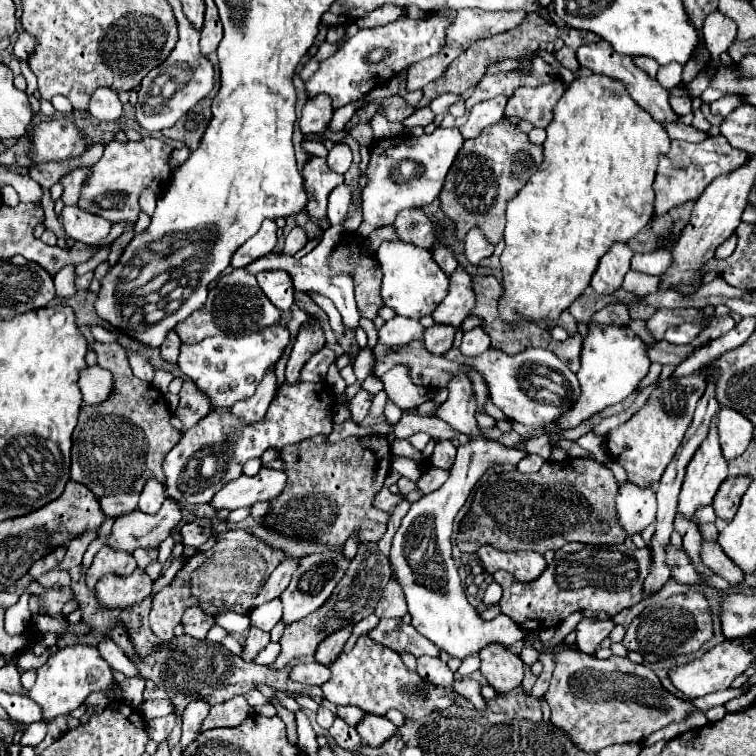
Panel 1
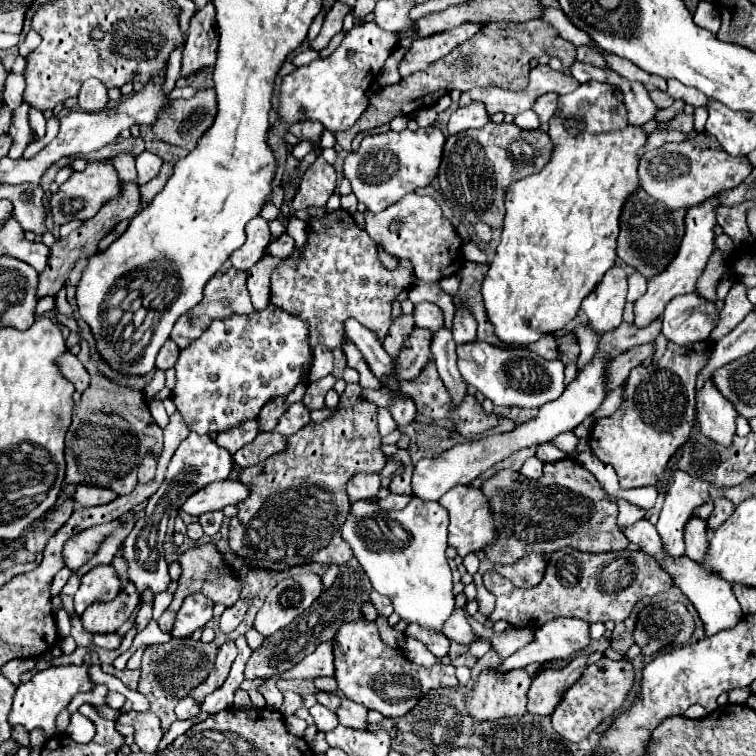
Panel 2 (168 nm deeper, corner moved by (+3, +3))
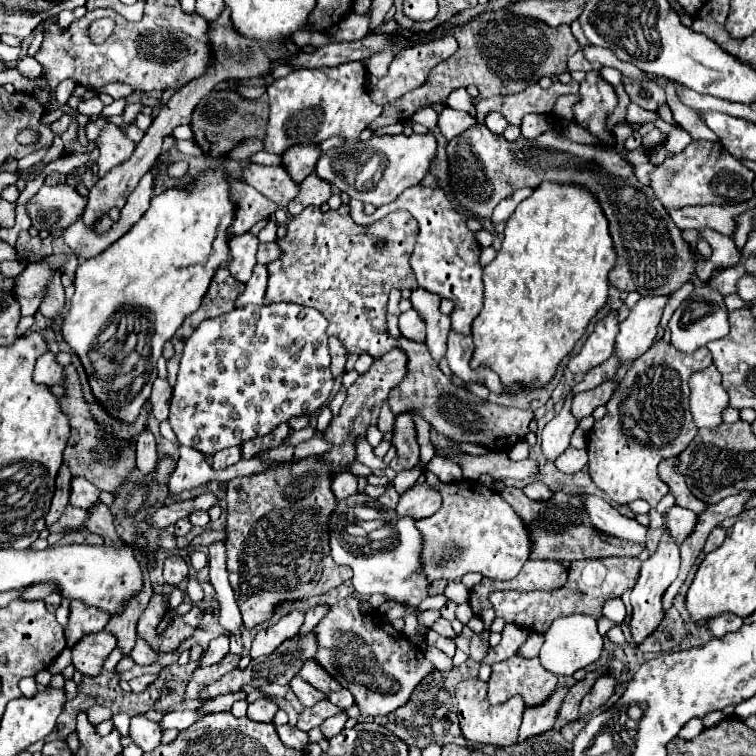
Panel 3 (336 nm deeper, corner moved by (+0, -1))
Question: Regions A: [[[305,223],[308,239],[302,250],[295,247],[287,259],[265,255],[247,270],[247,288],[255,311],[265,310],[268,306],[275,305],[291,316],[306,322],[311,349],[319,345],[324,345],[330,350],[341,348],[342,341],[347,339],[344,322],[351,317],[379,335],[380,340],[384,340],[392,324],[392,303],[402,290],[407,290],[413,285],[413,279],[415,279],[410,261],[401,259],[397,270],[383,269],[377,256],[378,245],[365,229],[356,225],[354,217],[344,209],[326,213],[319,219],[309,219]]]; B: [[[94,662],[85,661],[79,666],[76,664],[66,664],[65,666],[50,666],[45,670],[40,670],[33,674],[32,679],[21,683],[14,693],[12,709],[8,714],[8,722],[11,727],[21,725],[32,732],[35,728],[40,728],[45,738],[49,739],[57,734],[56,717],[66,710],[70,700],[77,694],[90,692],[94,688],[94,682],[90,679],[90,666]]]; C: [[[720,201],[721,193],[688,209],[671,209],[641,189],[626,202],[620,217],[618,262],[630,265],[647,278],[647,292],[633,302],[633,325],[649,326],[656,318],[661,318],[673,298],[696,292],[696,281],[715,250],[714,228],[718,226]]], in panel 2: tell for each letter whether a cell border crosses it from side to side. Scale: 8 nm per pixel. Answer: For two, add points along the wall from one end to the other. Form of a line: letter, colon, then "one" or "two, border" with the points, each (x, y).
A: two, border (283, 259), (270, 275), (271, 304)
B: one
C: two, border (687, 209), (684, 216), (684, 232), (679, 246), (671, 260), (661, 270), (647, 279)

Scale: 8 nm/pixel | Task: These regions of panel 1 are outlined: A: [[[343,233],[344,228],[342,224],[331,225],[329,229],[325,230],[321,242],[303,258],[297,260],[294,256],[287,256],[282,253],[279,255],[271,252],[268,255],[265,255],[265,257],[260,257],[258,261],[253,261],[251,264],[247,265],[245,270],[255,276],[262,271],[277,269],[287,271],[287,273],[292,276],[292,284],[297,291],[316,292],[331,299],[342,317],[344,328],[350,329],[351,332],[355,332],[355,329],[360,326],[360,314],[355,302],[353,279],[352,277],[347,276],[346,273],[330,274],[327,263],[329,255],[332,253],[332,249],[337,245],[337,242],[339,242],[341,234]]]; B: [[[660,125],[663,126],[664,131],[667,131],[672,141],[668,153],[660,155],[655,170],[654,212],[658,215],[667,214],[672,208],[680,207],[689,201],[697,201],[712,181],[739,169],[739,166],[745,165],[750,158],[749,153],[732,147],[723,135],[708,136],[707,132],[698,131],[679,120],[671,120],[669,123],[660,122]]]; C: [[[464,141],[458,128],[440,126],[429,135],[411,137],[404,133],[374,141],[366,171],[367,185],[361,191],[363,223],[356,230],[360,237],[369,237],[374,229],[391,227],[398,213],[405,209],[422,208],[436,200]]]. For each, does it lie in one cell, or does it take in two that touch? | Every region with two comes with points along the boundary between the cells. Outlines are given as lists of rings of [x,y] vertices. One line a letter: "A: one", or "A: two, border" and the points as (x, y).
A: one
B: two, border (708, 136), (698, 142), (679, 139), (672, 140)
C: one

